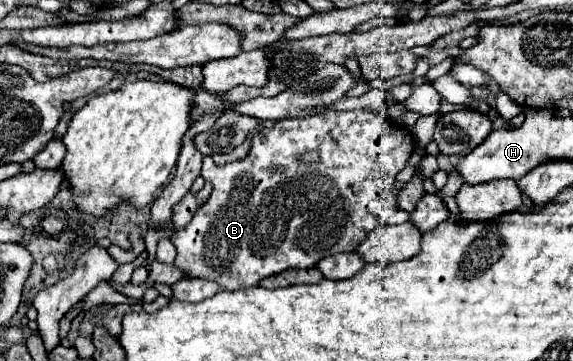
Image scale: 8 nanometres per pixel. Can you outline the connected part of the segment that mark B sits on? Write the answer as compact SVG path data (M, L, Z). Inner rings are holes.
M358 109L358 111L324 111L324 113L318 113L318 115L312 115L312 117L304 117L304 119L282 119L282 121L276 121L276 125L272 129L262 129L252 139L252 149L250 149L250 153L244 159L220 167L220 165L214 165L212 157L204 157L202 177L206 181L214 183L214 191L208 197L208 201L194 213L192 221L182 231L178 231L172 237L172 243L178 247L178 255L176 255L174 265L178 269L182 269L188 277L206 277L210 281L216 281L222 289L236 291L236 289L254 287L264 277L276 275L280 271L314 267L324 257L330 257L330 255L336 255L336 253L354 251L356 245L360 245L368 237L368 233L372 229L382 225L384 217L388 217L390 213L396 211L394 205L396 205L396 195L398 193L394 191L394 179L406 167L412 151L414 151L414 137L410 135L410 131L406 131L404 127L398 127L382 111L368 111L368 109ZM306 151L318 151L320 153L320 163L316 163L316 165L298 163L296 155L298 153L306 153Z

